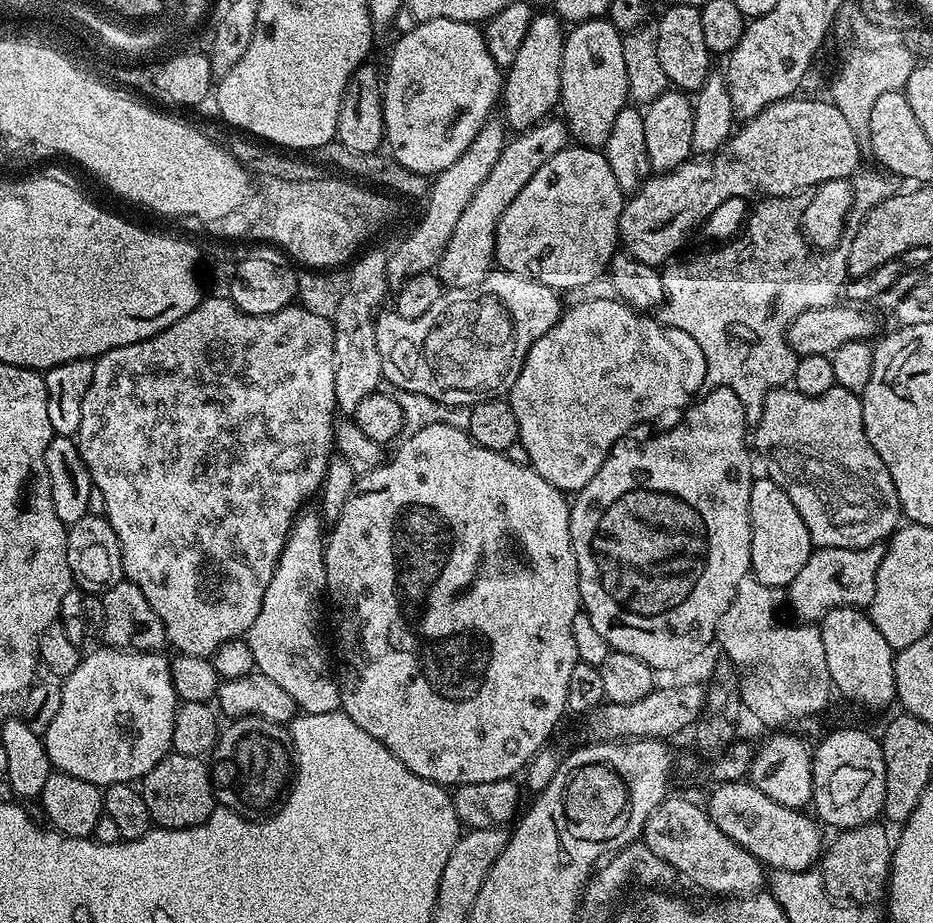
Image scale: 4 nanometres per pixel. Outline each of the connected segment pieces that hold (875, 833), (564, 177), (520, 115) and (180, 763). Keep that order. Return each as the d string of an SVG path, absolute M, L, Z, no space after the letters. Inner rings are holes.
M873 822L837 831L829 844L827 841L818 861L818 871L833 900L848 906L865 906L885 899L894 847L893 837L888 837L887 830L883 823Z
M583 146L563 148L550 162L546 162L522 186L522 194L506 206L496 231L495 263L503 271L513 272L522 278L542 282L557 290L571 290L574 286L596 284L599 276L607 273L613 256L620 244L620 215L624 209L626 194L618 186L610 162L606 162L603 151Z
M551 11L533 15L530 26L526 30L526 38L522 38L522 46L518 55L507 68L502 80L502 120L509 129L523 130L533 128L541 120L551 117L560 102L562 86L562 50L564 49L565 29L559 16Z
M169 751L167 756L144 775L138 787L150 810L153 825L161 828L193 828L204 824L217 807L216 797L212 794L212 774L209 765L199 756L187 756Z

